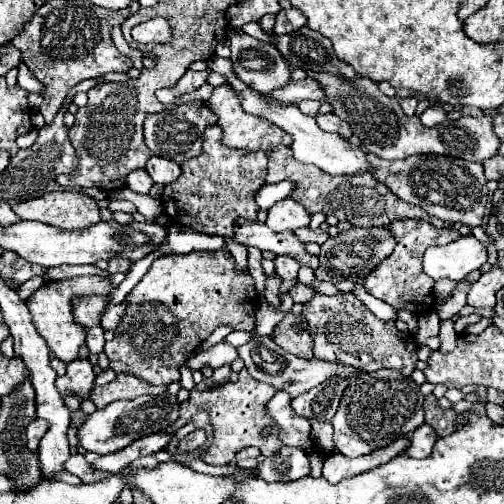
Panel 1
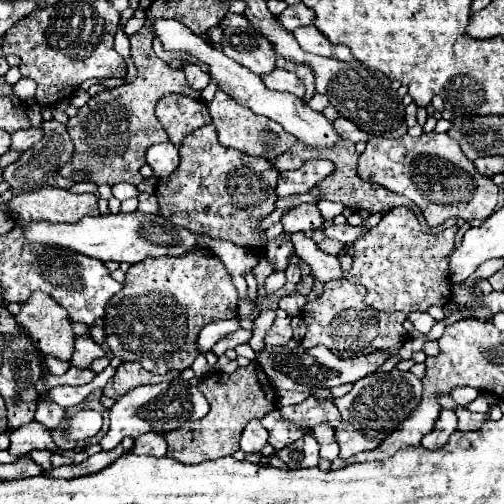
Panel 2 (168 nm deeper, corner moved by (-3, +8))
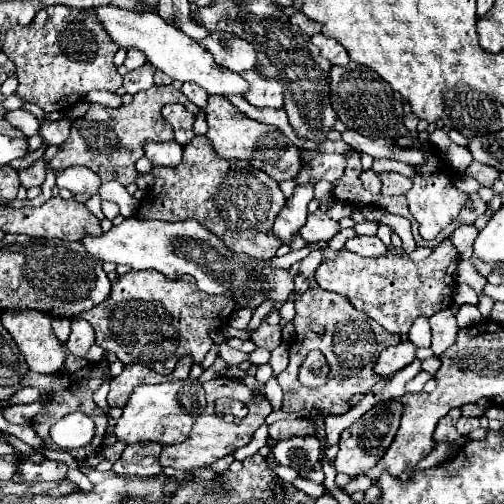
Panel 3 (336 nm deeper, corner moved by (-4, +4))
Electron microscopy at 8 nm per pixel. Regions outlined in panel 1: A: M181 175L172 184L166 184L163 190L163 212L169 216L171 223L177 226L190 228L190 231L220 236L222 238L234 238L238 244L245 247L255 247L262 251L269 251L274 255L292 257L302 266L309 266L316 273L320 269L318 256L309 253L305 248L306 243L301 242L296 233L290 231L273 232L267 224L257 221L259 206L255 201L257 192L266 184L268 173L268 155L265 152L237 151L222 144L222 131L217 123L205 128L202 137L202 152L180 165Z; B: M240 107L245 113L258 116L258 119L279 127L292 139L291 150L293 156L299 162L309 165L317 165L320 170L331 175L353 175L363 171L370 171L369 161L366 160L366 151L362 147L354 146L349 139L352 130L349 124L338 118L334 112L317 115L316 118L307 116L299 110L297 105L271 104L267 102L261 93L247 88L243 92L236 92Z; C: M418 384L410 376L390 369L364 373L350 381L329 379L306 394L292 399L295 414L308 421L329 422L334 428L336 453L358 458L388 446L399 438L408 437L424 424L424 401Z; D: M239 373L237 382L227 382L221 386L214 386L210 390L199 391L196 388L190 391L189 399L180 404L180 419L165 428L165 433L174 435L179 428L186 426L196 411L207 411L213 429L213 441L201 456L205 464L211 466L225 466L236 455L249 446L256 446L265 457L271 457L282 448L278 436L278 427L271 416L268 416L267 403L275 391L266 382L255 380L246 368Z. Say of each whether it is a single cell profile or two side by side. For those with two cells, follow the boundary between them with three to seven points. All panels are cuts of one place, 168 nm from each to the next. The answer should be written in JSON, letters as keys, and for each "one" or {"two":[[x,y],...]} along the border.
{"A":{"two":[[256,221],[239,218],[235,222],[233,229],[234,237]]},"B":{"two":[[316,118],[316,122],[323,129],[337,133],[348,140]]},"C":{"two":[[347,382],[339,403],[330,423]]},"D":"one"}

